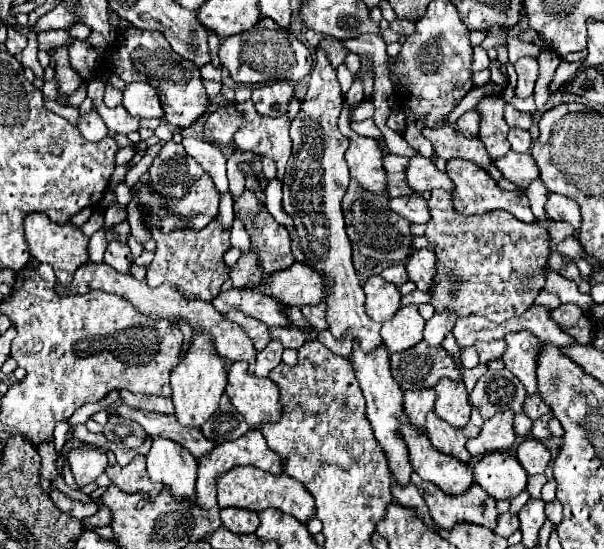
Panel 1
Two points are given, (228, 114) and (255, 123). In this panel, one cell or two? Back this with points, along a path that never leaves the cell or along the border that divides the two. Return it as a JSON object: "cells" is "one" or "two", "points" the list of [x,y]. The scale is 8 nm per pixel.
{"cells":"two","points":[[223,102],[226,104],[234,103],[236,108],[245,115],[244,124],[236,131],[233,143]]}

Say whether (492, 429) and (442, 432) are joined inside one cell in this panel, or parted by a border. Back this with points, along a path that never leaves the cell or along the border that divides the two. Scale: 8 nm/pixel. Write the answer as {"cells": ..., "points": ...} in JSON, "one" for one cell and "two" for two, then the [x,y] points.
{"cells":"two","points":[[471,457],[466,449],[466,443],[471,438],[478,436],[485,420]]}

